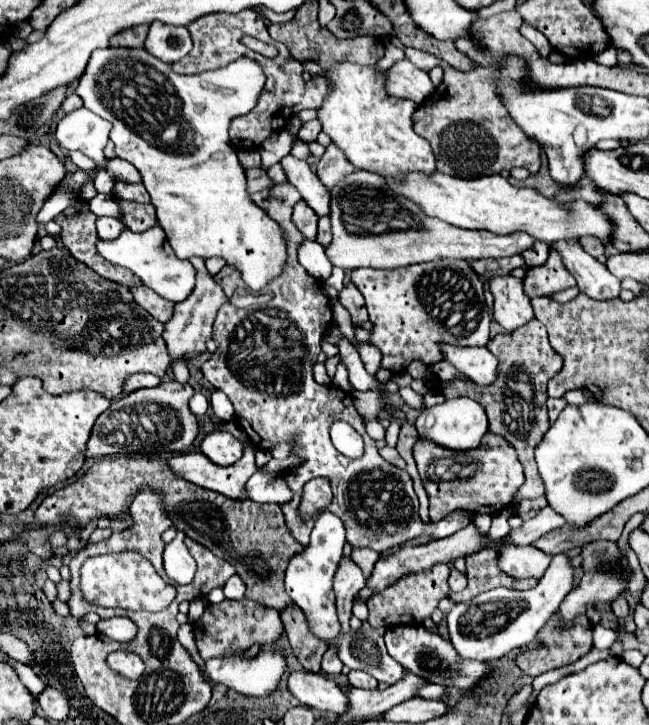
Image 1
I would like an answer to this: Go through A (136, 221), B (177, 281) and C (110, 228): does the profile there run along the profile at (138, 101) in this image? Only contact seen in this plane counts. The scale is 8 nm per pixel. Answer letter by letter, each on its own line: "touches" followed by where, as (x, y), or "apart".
A: touches (155, 212)
B: touches (170, 244)
C: apart

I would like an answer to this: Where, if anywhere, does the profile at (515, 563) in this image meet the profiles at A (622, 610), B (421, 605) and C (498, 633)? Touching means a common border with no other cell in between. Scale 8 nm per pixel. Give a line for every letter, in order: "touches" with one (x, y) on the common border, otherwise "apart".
A: apart
B: apart
C: touches (546, 568)

